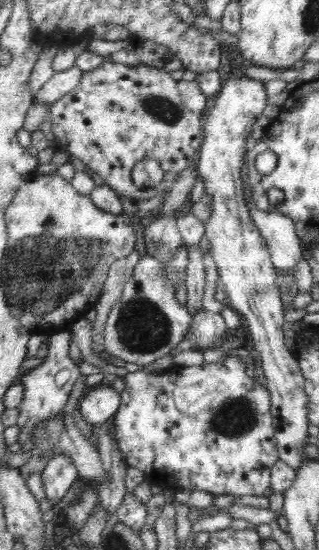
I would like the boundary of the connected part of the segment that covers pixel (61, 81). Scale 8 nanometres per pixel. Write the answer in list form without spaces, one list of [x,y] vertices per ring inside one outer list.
[[[70,67],[65,71],[55,72],[46,85],[37,91],[35,102],[48,105],[54,104],[64,97],[65,93],[78,87],[84,73],[78,67]]]

